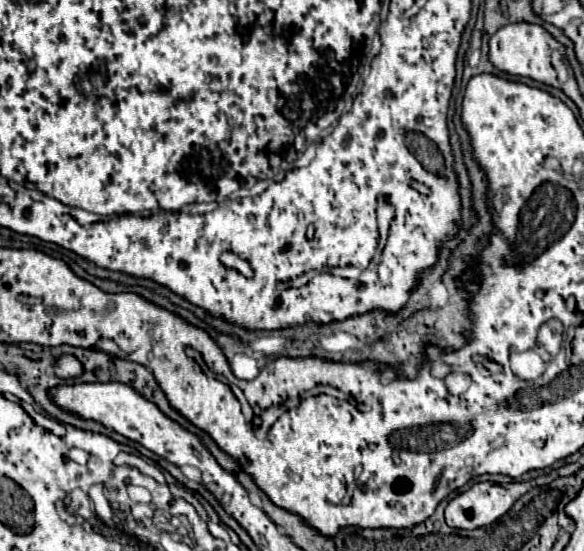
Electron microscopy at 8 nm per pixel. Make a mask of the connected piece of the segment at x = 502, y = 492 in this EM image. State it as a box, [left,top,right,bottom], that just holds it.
[446,475,554,529]

